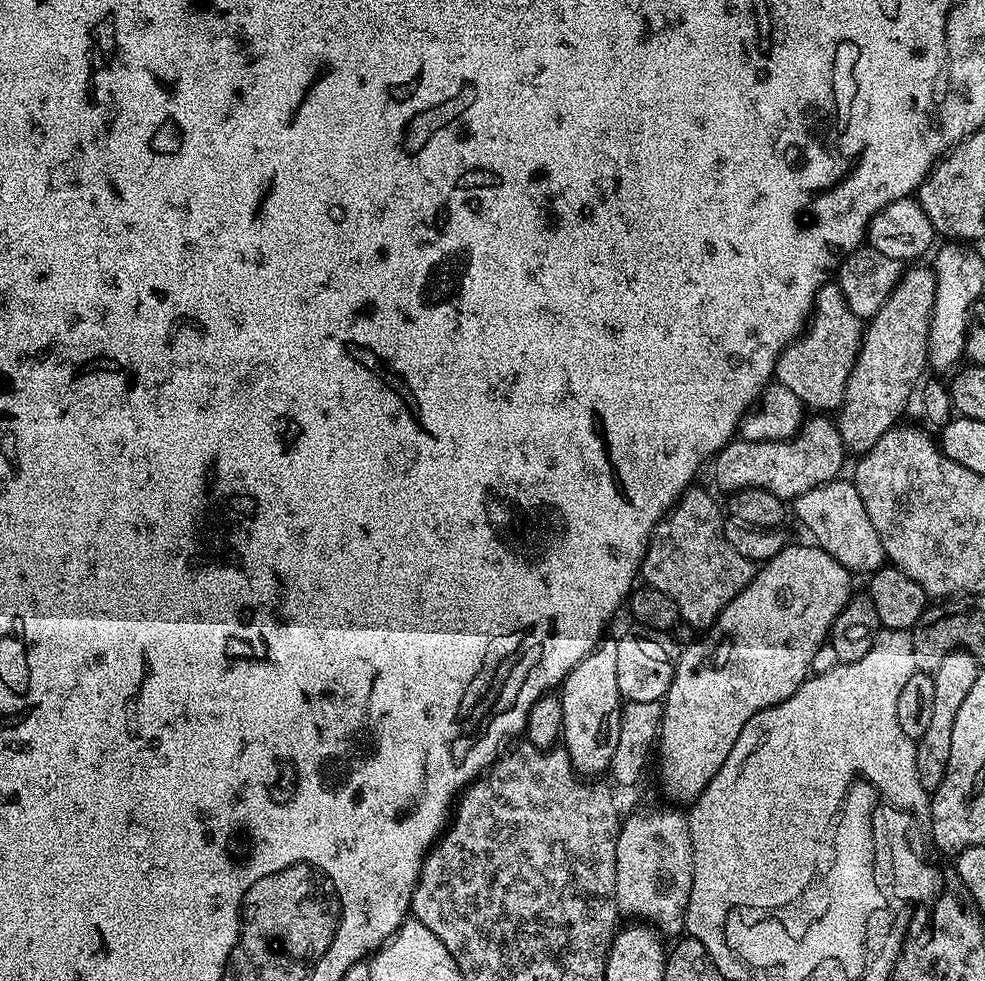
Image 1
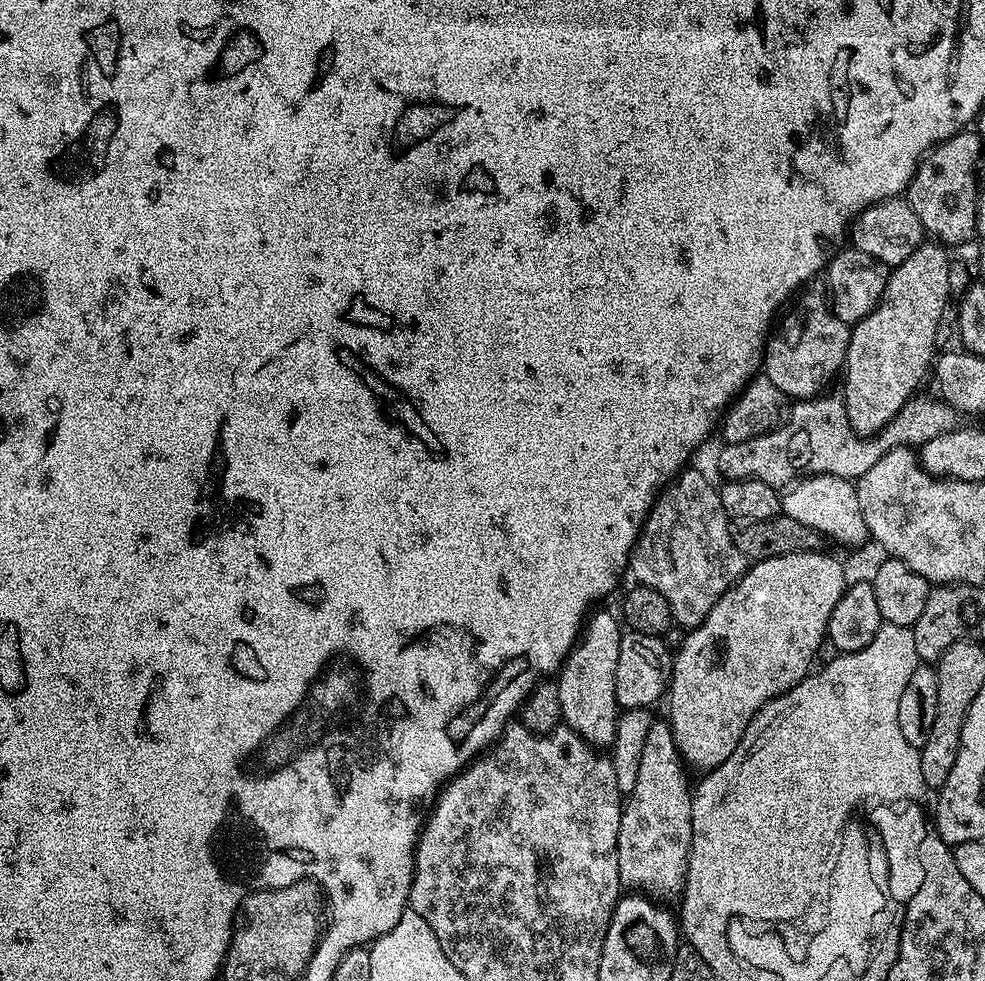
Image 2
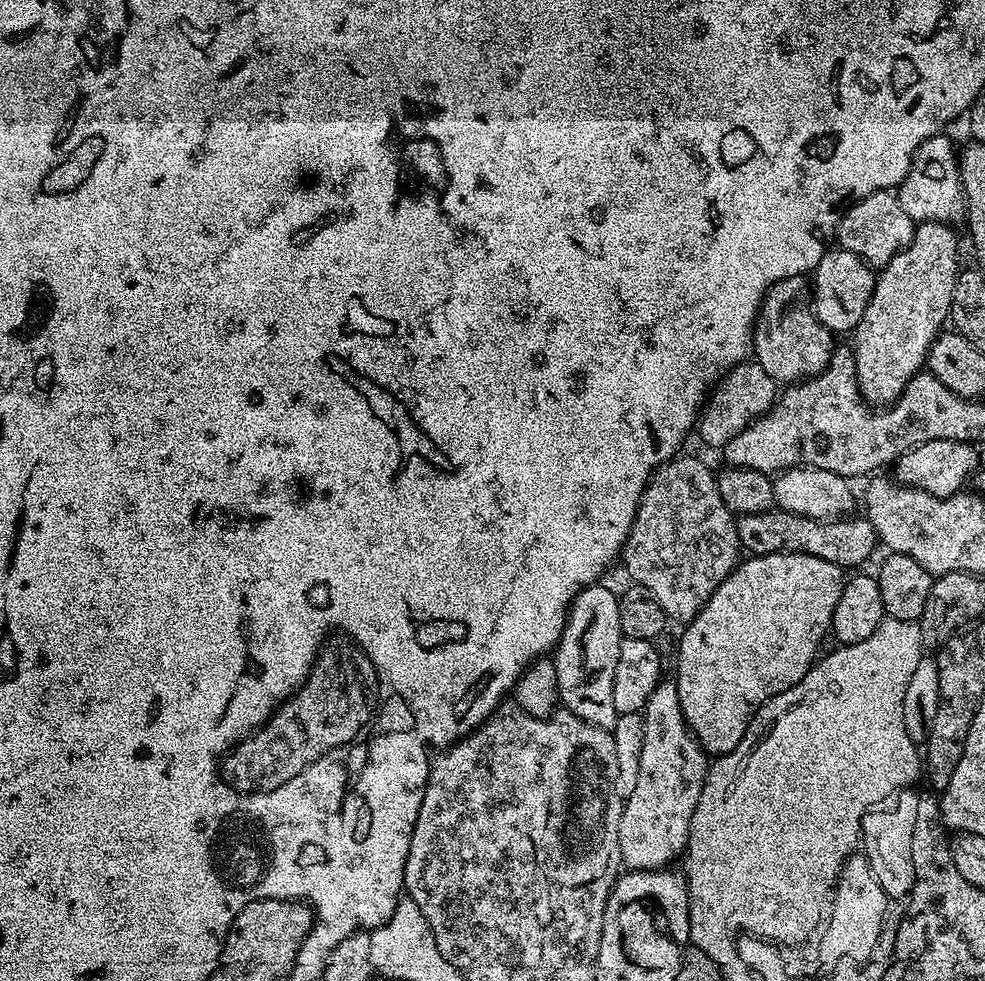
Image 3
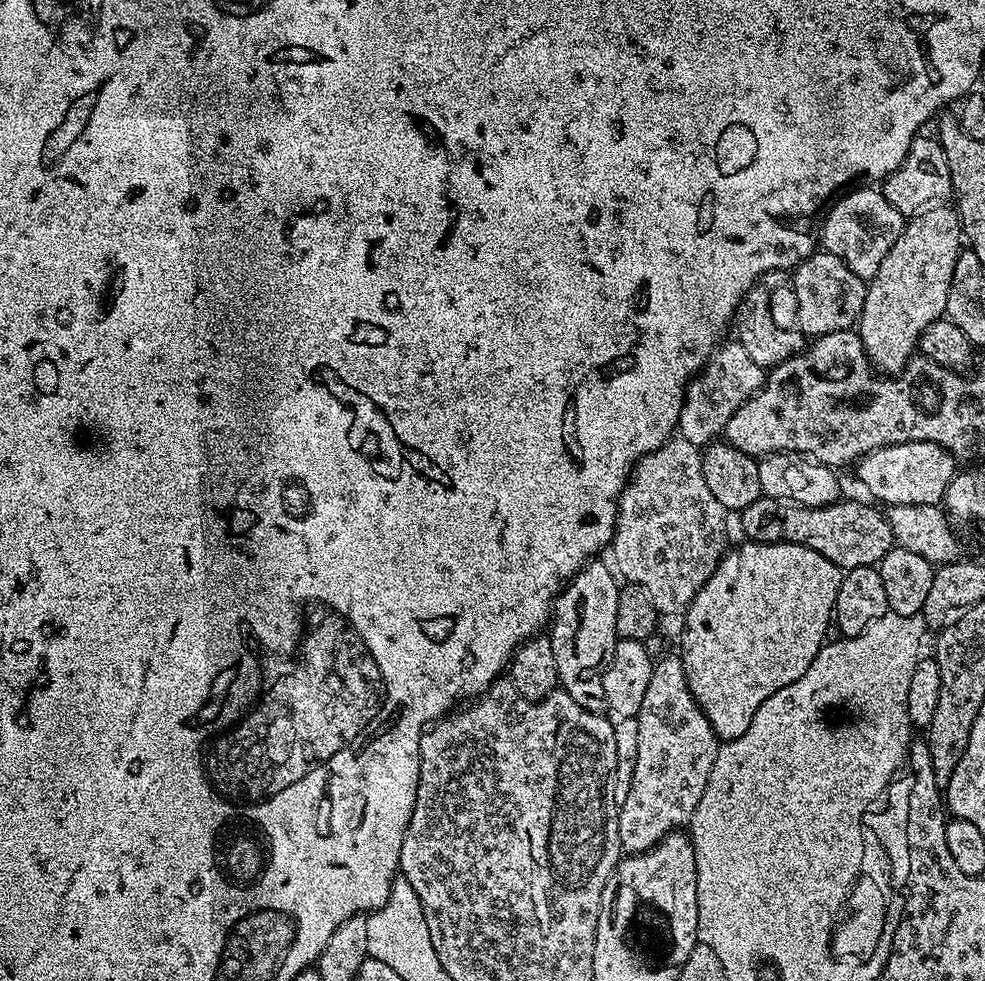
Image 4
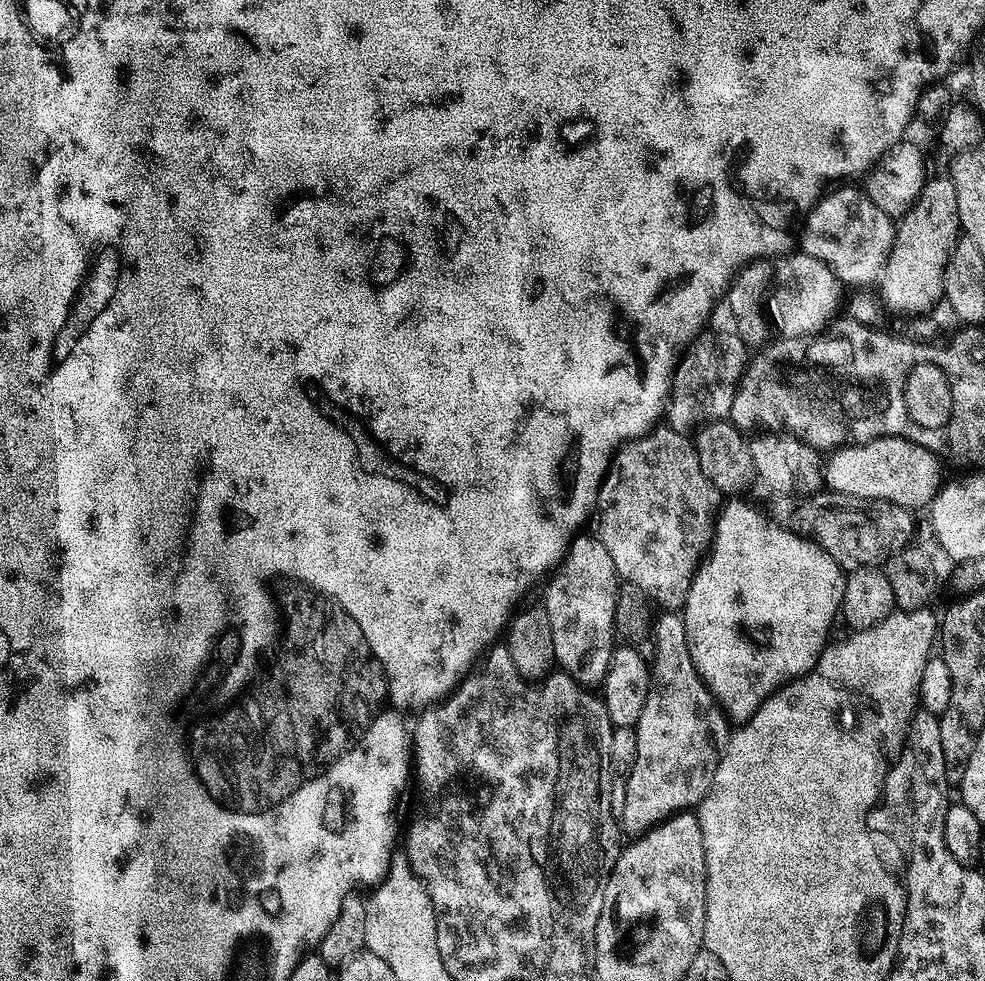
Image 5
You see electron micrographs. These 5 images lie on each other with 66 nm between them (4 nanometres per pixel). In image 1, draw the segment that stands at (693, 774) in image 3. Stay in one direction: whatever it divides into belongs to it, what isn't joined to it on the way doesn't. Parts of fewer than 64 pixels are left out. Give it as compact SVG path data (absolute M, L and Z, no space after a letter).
M668 807L672 808L644 808L623 817L616 839L616 907L623 915L625 912L632 916L628 918L655 928L665 937L676 938L685 931L684 919L690 902L692 843L687 815L683 811L680 813L679 807Z

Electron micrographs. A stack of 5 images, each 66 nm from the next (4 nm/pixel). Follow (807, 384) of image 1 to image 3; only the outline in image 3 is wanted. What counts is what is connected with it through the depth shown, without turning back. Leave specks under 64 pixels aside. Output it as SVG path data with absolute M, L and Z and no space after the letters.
M792 276L773 284L764 296L764 303L760 305L760 314L752 330L752 352L755 363L770 374L777 385L787 386L816 376L828 365L829 358L834 351L834 333L818 322L816 313L811 307L786 309L796 300L796 292L806 288L804 276Z

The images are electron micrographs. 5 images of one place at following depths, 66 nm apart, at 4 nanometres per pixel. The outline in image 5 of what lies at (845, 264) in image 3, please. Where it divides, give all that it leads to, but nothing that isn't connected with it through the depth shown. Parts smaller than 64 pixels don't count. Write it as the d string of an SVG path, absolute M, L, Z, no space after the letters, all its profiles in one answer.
M802 250L785 255L774 268L774 289L776 297L770 300L770 320L780 327L779 335L784 338L815 336L827 329L837 319L840 299L845 299L845 285L834 270Z

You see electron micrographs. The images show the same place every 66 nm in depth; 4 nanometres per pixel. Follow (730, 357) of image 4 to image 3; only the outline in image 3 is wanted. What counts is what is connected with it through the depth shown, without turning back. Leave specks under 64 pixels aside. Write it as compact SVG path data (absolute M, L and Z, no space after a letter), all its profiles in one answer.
M736 364L720 377L714 391L705 399L704 407L700 410L698 433L700 432L701 442L716 450L723 449L724 444L734 438L734 434L740 434L742 430L746 430L746 426L750 426L750 422L767 414L776 403L777 395L776 381L770 378L770 374L766 374L766 370L762 370L760 364Z

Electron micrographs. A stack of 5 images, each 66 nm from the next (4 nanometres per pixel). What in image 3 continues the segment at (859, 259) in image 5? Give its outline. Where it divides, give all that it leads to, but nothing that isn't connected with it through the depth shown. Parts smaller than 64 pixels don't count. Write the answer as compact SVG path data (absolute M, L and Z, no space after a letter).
M887 191L875 192L849 203L839 217L834 236L844 243L841 244L843 251L853 252L858 258L871 264L873 269L879 270L885 268L890 258L894 258L894 254L901 252L911 242L915 233L916 224L910 214L902 210L899 195Z

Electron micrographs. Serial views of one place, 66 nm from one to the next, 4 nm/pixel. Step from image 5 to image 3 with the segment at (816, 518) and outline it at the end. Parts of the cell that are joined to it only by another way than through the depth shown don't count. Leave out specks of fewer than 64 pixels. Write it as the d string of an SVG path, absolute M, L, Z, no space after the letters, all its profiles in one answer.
M775 506L767 512L736 516L736 533L740 547L754 556L778 554L779 552L801 552L826 562L834 562L841 570L852 570L855 564L868 560L872 551L878 548L878 537L874 526L863 515L848 514L843 518L815 520L802 514L787 512Z

